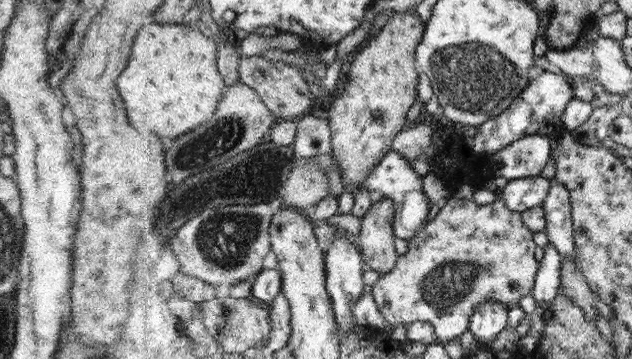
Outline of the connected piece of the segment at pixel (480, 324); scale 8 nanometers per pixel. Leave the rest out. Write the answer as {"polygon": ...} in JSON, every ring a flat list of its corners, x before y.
{"polygon":[[486,301,478,305,476,312,470,318,469,330,476,340,487,343,506,328,508,314,500,302]]}

